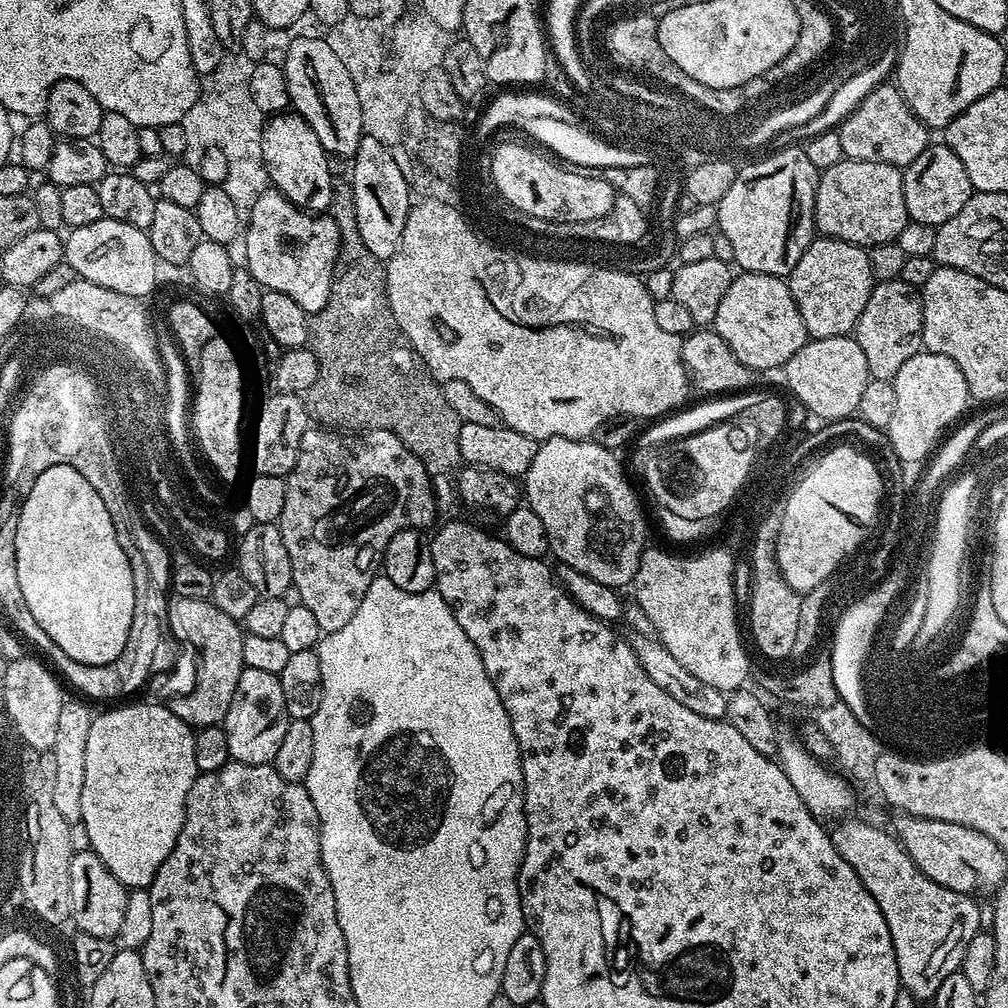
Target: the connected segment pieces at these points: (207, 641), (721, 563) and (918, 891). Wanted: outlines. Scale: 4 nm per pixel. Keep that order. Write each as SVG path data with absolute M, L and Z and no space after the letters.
M173 595L168 601L169 622L172 635L192 648L200 655L200 661L194 665L196 684L185 696L177 696L170 707L182 722L191 724L193 729L205 728L211 724L223 725L226 710L230 710L230 698L234 698L234 689L244 669L242 662L242 642L245 633L241 625L230 614L222 614L211 599L186 598Z
M645 547L640 565L636 571L636 579L634 581L634 599L642 606L646 612L650 622L653 623L655 638L660 640L666 646L666 650L670 650L670 654L674 654L674 658L678 658L678 662L682 662L682 666L686 666L686 670L690 670L690 674L696 675L702 682L707 682L710 686L718 686L718 690L722 690L726 694L731 694L737 690L743 689L747 680L750 680L750 672L748 676L748 668L750 661L744 657L742 648L745 641L740 639L740 624L736 621L736 584L732 581L732 556L724 548L716 548L713 552L704 552L701 556L671 556L668 552L663 552L660 548Z
M848 819L831 829L834 846L850 862L862 886L870 890L874 902L878 902L878 910L882 910L882 918L886 918L886 926L890 926L901 989L917 1002L927 1001L930 990L942 986L950 974L960 971L970 938L981 931L977 901L971 895L931 881L891 831L883 832L864 820Z

